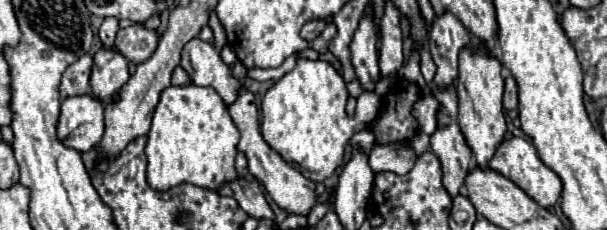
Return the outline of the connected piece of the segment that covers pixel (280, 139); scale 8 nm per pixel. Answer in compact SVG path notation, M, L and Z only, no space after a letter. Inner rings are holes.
M298 58L292 72L284 74L262 100L262 136L264 140L296 170L314 182L326 180L344 160L344 146L350 138L376 118L380 108L380 97L375 92L364 92L357 98L354 116L346 117L346 84L332 64L324 60Z

